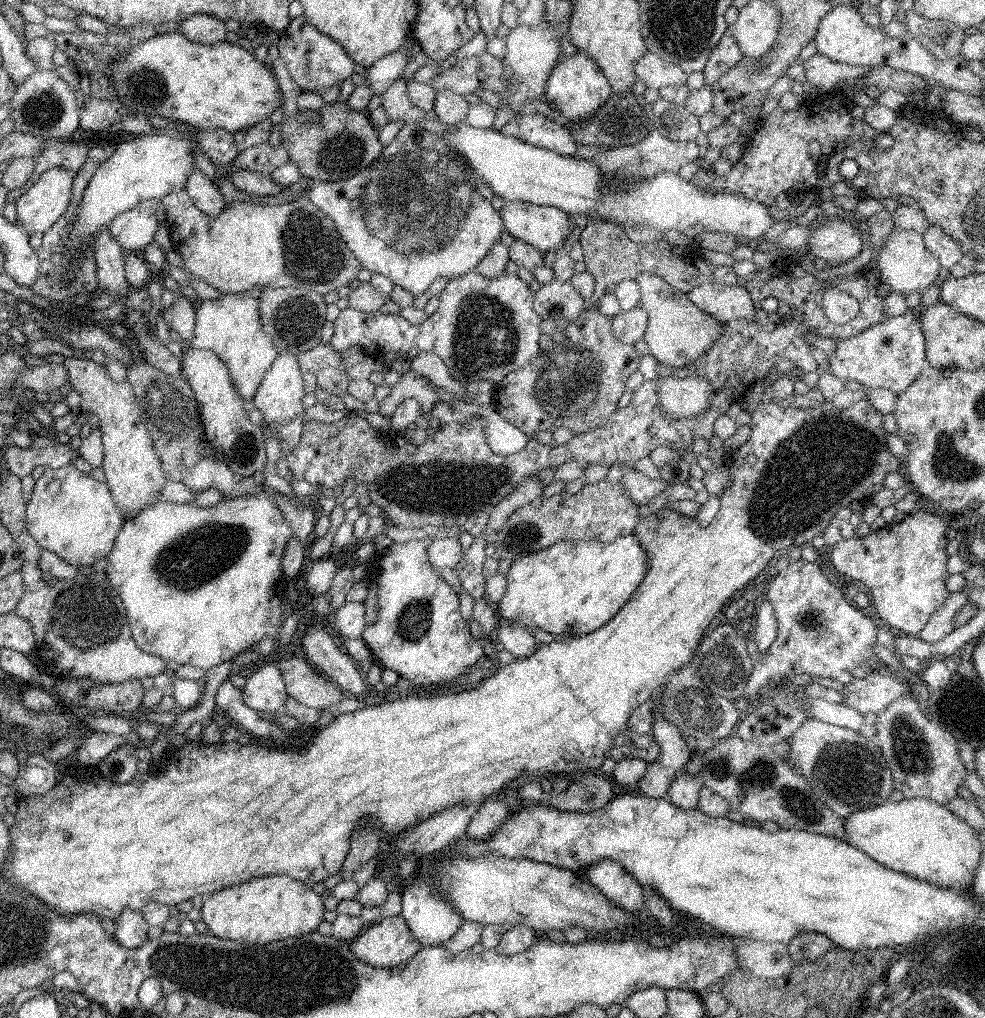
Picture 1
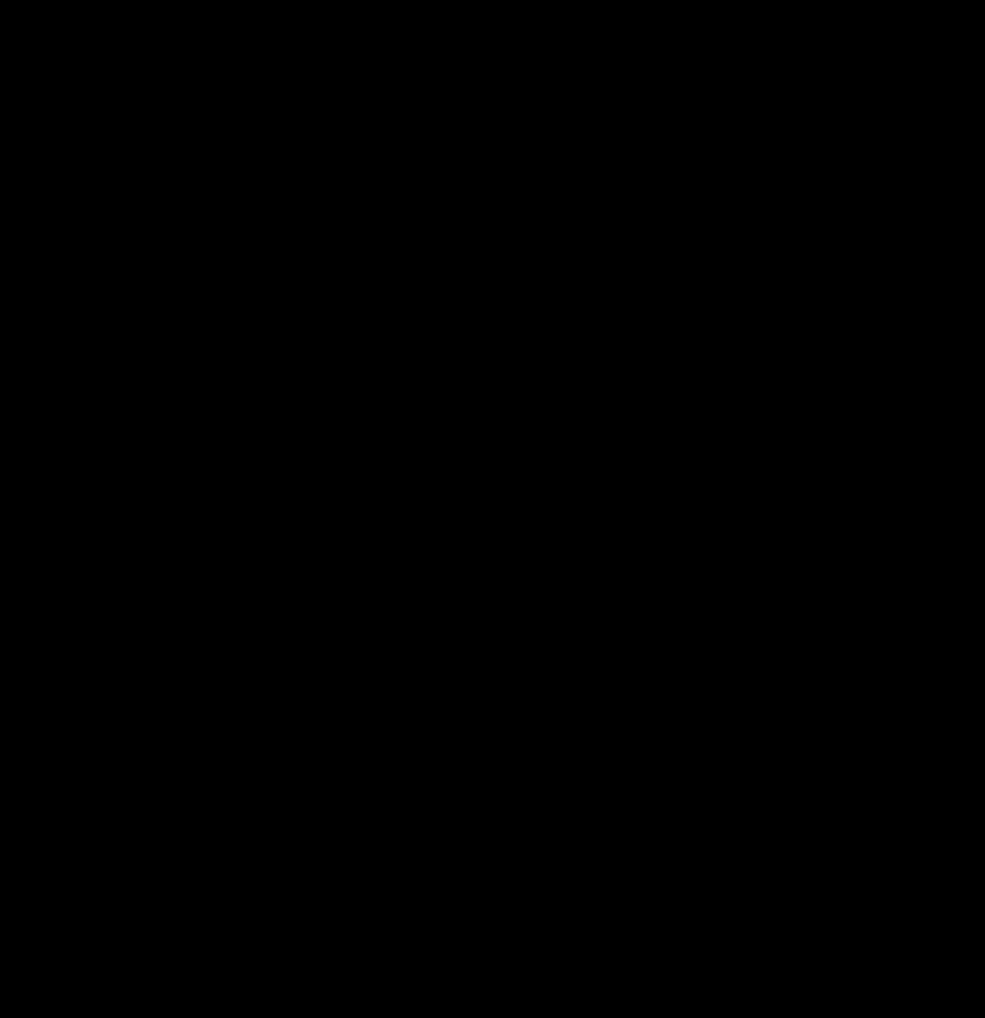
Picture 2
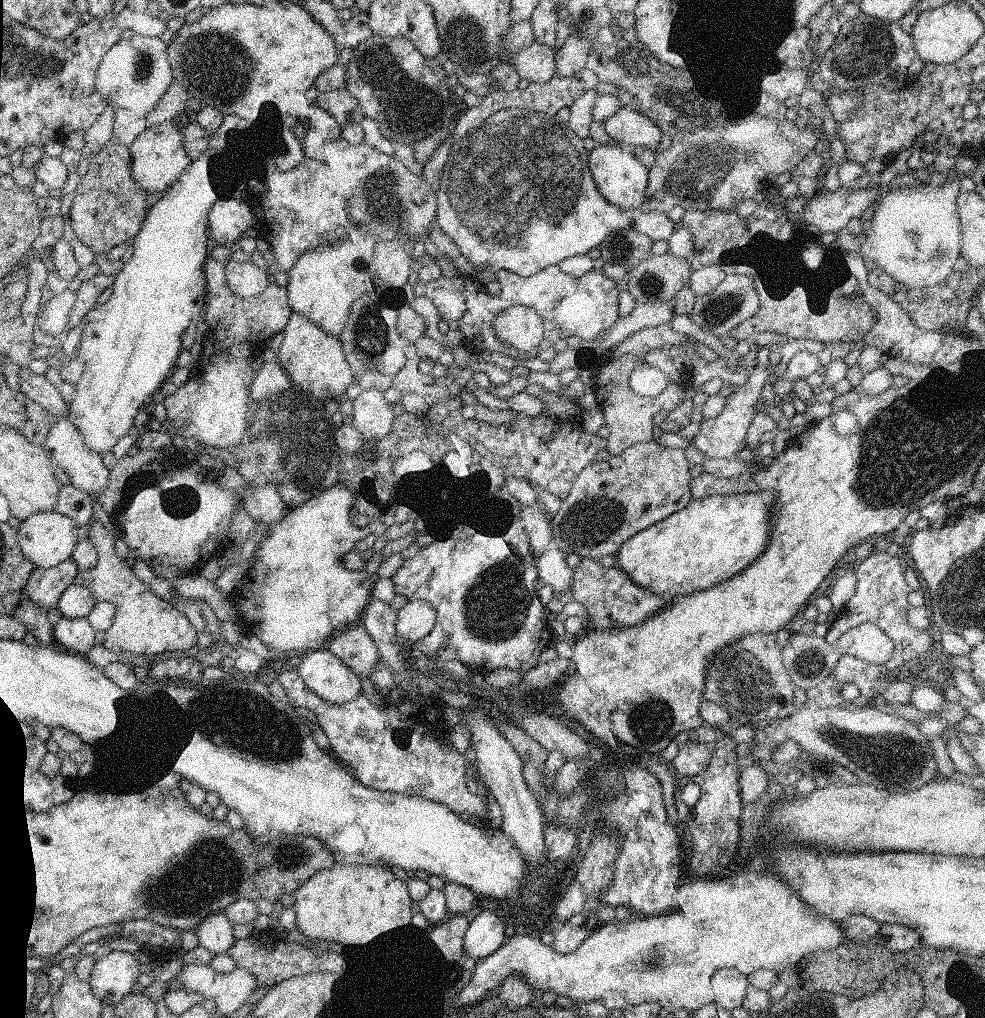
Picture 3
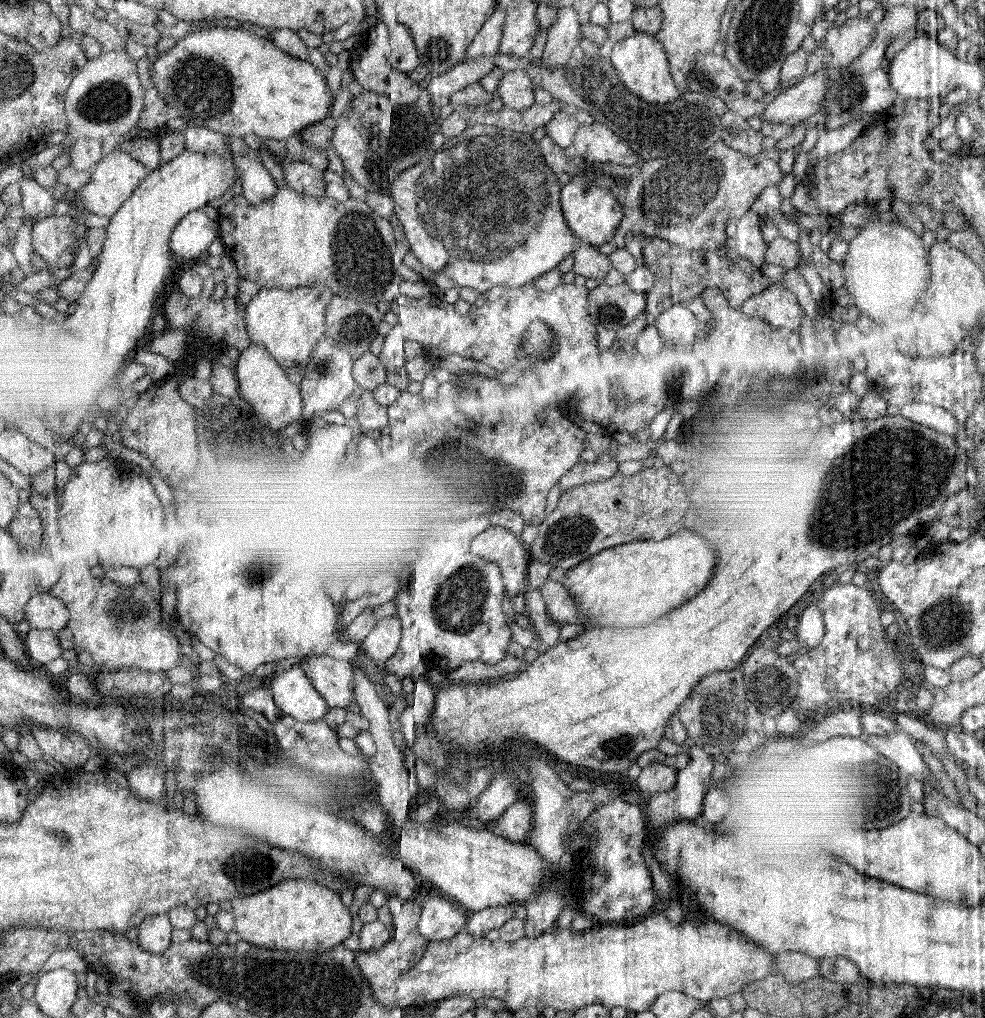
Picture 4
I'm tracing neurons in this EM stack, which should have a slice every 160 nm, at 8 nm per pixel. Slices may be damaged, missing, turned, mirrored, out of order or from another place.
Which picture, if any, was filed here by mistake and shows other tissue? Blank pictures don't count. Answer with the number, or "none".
none

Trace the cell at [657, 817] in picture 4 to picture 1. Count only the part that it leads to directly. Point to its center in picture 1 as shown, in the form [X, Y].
[674, 753]

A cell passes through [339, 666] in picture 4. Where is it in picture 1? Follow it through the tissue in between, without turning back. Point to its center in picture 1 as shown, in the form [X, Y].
[305, 685]

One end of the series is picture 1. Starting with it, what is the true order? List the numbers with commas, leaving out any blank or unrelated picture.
1, 4, 3

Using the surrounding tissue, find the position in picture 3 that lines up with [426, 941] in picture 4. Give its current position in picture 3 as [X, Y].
[477, 950]

